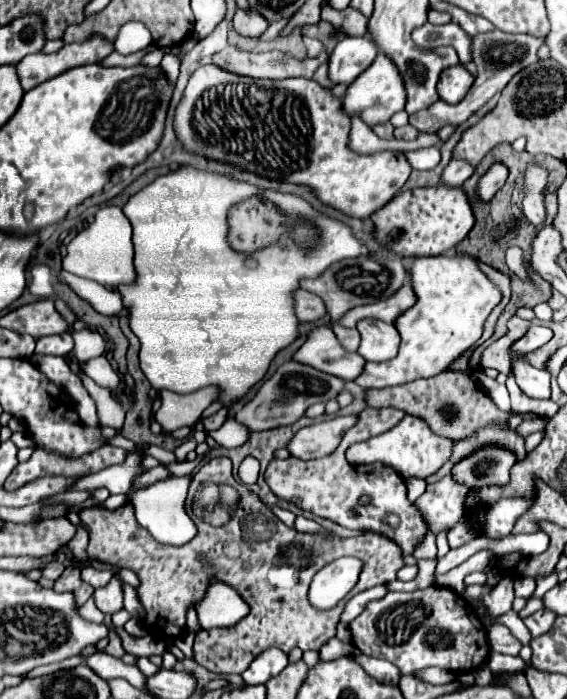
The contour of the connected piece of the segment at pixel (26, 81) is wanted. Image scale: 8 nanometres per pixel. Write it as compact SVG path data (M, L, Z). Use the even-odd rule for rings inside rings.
M92 34L84 42L64 44L54 54L30 54L16 66L20 84L24 90L32 90L40 82L50 80L60 72L66 72L70 68L84 66L84 64L102 62L112 50L114 50L114 44L110 40L106 40L100 34Z

